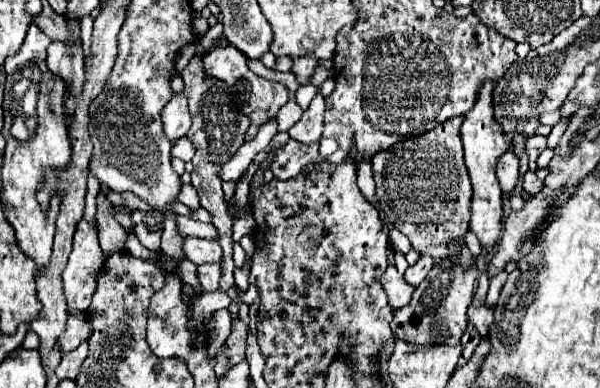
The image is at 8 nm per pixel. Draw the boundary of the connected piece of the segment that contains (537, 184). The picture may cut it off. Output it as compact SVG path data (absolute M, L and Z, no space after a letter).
M528 170L528 172L524 174L524 182L522 182L524 192L528 192L528 194L536 194L538 190L542 190L542 186L544 186L544 182L538 180L538 176L536 176L534 172Z

